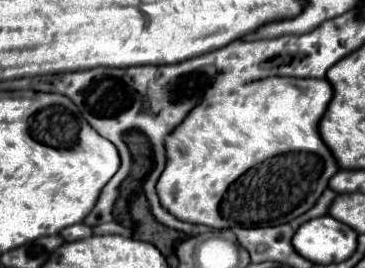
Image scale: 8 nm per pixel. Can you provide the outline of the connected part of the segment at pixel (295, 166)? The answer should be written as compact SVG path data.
M267 77L263 81L253 81L249 85L243 85L237 93L219 95L215 99L207 99L205 103L199 103L197 109L189 113L185 123L173 131L167 139L167 167L157 183L157 193L161 199L161 205L171 213L177 215L177 219L197 225L207 225L213 229L229 229L229 227L269 227L269 225L281 225L289 223L291 219L303 215L307 209L315 205L315 201L321 197L321 193L329 187L329 179L339 171L337 159L333 157L331 149L325 145L319 133L319 121L323 113L327 111L327 105L333 97L331 83L327 79L289 79L289 77Z

